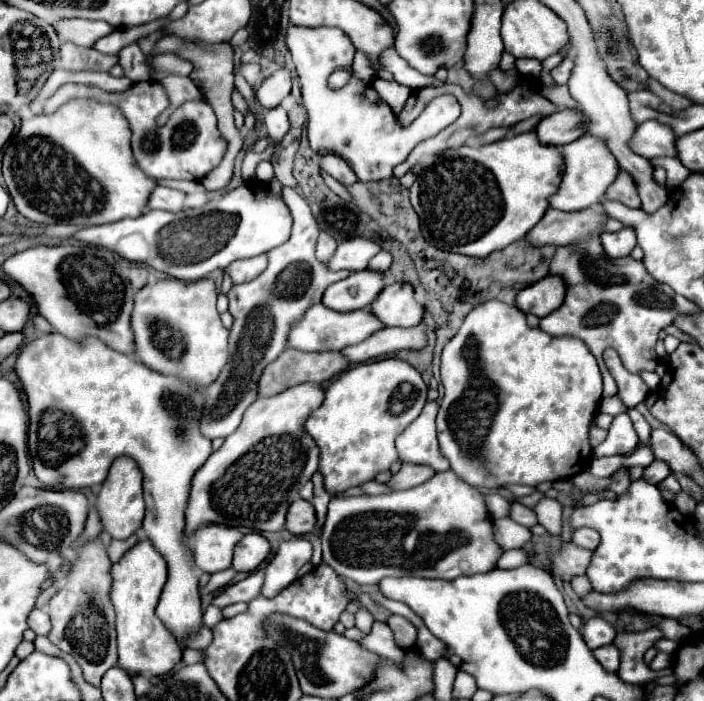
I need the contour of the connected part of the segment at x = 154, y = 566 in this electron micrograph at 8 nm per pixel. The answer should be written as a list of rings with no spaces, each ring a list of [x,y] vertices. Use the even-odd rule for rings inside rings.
[[[143,536],[139,544],[135,544],[117,564],[113,564],[111,574],[113,574],[111,600],[117,612],[117,650],[119,650],[117,666],[121,666],[129,676],[139,674],[147,678],[165,676],[181,660],[181,650],[175,638],[169,634],[169,630],[165,630],[165,626],[155,616],[155,606],[167,580],[167,564]]]

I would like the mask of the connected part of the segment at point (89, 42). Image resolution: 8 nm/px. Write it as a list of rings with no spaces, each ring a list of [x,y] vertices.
[[[59,20],[55,24],[55,30],[67,42],[75,42],[79,46],[93,46],[95,40],[111,34],[115,26],[107,22],[91,22],[91,20]]]

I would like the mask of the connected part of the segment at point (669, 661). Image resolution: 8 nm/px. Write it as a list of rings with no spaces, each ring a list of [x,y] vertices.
[[[658,652],[656,657],[650,663],[649,667],[653,671],[659,671],[664,668],[670,667],[674,663],[674,657],[672,655]]]

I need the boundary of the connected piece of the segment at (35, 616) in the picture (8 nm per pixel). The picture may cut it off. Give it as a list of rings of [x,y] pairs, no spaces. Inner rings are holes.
[[[31,612],[29,614],[29,628],[37,634],[37,636],[47,636],[51,630],[51,620],[47,618],[47,612]]]

